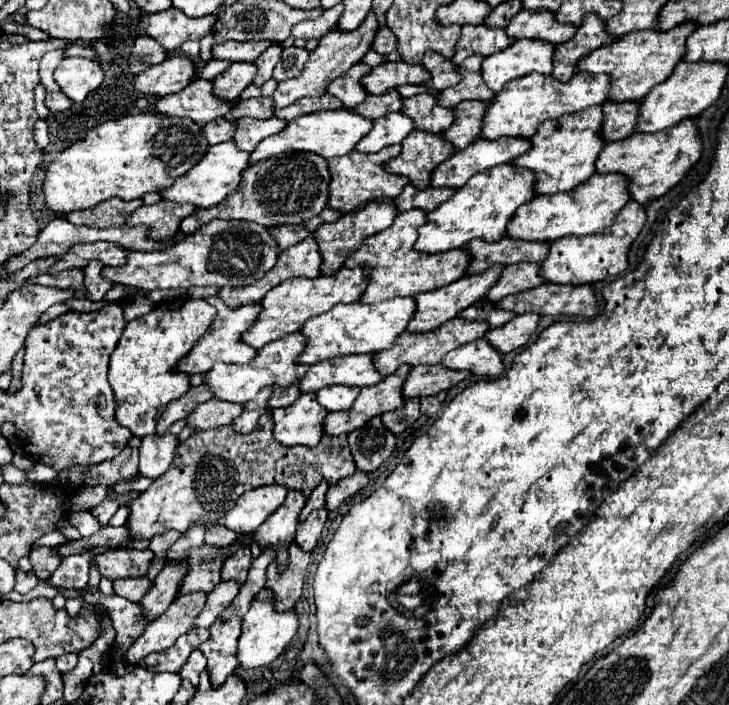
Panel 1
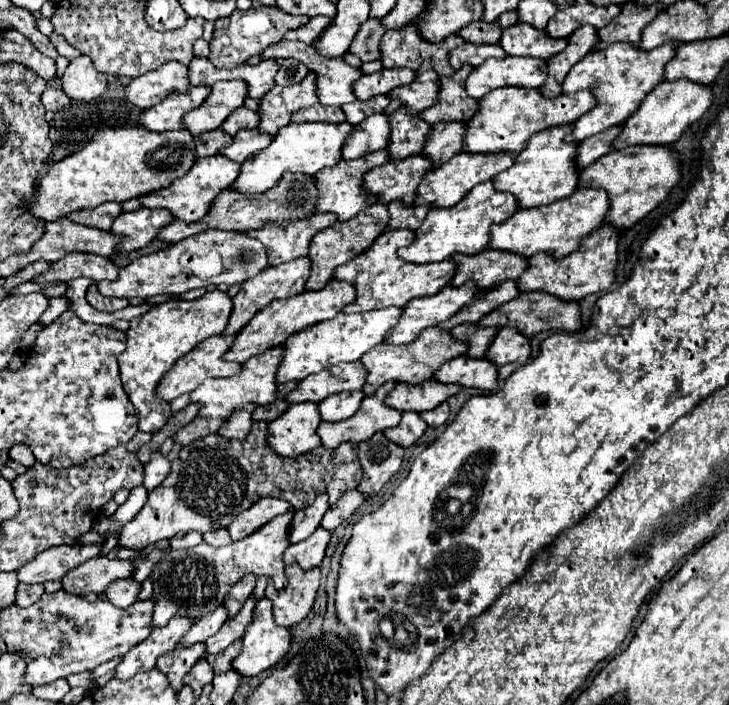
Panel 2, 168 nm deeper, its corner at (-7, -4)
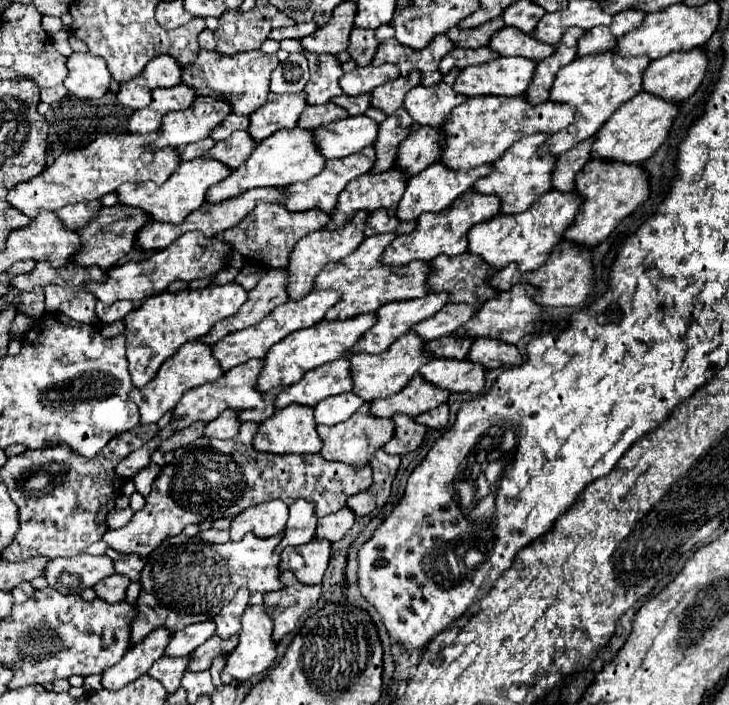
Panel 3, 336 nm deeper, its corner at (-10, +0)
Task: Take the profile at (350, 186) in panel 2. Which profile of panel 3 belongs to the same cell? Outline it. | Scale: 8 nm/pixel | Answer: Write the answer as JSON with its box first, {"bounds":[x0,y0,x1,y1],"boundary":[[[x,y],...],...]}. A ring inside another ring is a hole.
{"bounds":[284,147,376,213],"boundary":[[[366,147],[360,153],[354,153],[350,157],[342,157],[342,159],[330,159],[326,161],[326,169],[322,173],[318,173],[316,177],[312,177],[306,183],[298,183],[298,185],[290,185],[288,189],[288,199],[284,201],[284,207],[290,211],[308,211],[308,209],[322,209],[326,213],[332,213],[336,209],[338,203],[338,195],[342,193],[342,189],[354,179],[360,177],[362,173],[368,173],[374,167],[376,161],[376,149],[374,147]]]}

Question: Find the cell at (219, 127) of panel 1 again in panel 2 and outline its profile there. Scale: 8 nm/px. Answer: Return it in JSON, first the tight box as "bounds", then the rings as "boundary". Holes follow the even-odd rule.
{"bounds":[195,129,233,157],"boundary":[[[221,129],[203,133],[201,137],[197,137],[197,143],[195,143],[195,155],[197,155],[197,157],[217,155],[219,149],[223,149],[225,145],[231,145],[231,141],[233,141],[233,137],[227,135],[227,133],[223,133]]]}

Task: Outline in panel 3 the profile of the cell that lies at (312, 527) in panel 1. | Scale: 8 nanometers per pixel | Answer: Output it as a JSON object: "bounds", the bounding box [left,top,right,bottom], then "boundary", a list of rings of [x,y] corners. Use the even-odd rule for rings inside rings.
{"bounds":[288,539,330,585],"boundary":[[[312,539],[300,547],[294,547],[288,555],[288,567],[306,585],[316,585],[322,581],[322,575],[330,559],[330,541]]]}

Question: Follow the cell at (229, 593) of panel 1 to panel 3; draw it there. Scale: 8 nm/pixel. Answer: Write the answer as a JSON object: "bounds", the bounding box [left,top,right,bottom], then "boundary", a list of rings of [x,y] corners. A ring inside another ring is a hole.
{"bounds":[166,619,216,657],"boundary":[[[214,619],[188,625],[186,629],[174,633],[170,645],[166,647],[166,655],[170,655],[170,657],[184,657],[184,655],[192,653],[198,645],[202,645],[206,639],[210,639],[214,635],[214,631],[216,631]]]}

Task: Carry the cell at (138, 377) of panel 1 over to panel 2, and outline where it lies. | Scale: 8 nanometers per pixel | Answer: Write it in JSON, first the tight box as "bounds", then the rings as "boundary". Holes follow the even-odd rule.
{"bounds":[119,289,233,433],"boundary":[[[215,289],[207,291],[203,297],[193,301],[169,301],[151,307],[145,315],[131,319],[127,335],[127,349],[119,355],[119,369],[123,389],[129,395],[131,403],[139,411],[139,429],[147,433],[159,431],[165,421],[171,417],[169,407],[163,407],[161,399],[157,399],[155,389],[161,377],[173,367],[173,363],[195,349],[203,339],[215,333],[223,333],[229,315],[233,309],[233,301],[227,293]]]}

